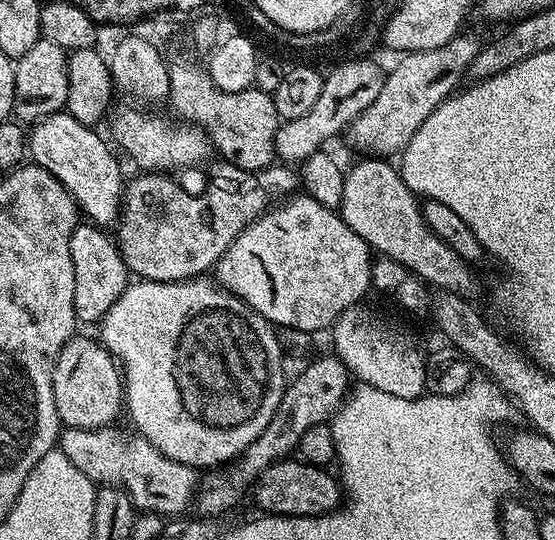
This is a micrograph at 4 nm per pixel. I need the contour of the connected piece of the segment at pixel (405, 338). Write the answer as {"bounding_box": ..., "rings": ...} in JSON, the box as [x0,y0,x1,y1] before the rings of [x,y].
{"bounding_box":[331,306,426,398],"rings":[[[364,306],[347,309],[331,328],[334,355],[350,370],[350,375],[362,385],[378,388],[391,396],[419,398],[426,393],[424,349],[417,347],[413,334],[397,322]]]}

